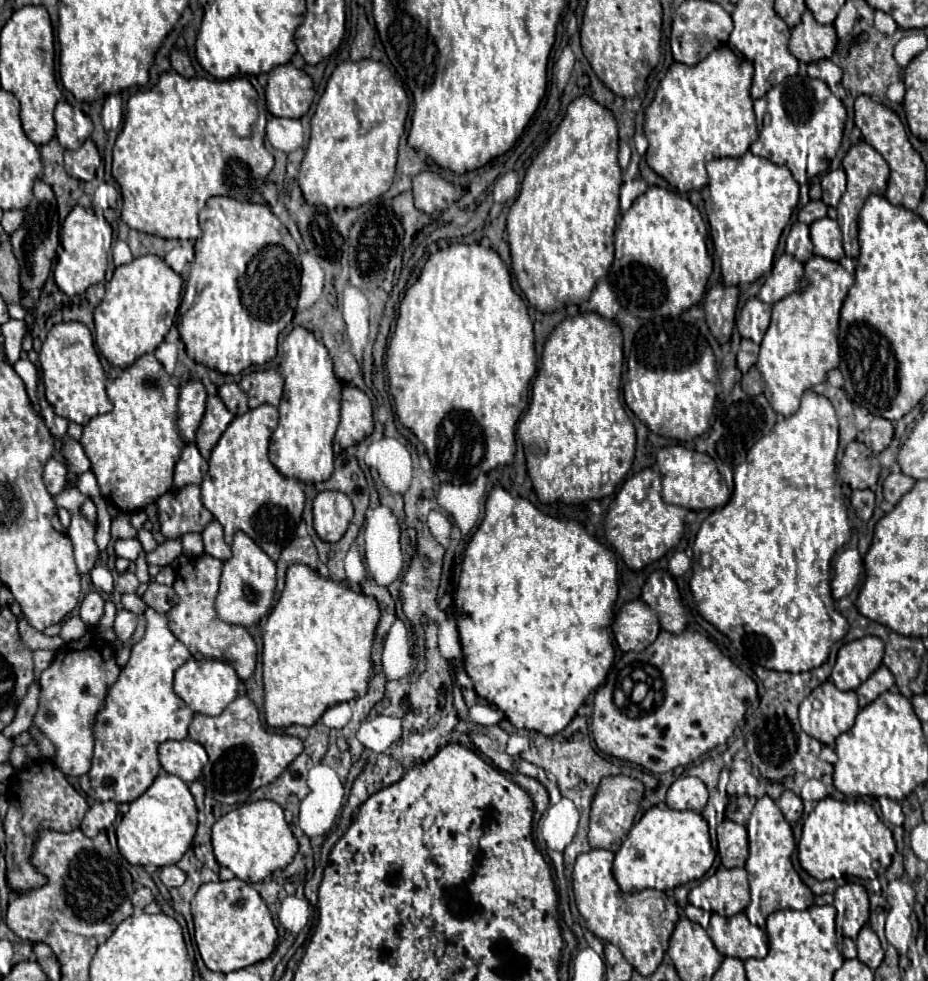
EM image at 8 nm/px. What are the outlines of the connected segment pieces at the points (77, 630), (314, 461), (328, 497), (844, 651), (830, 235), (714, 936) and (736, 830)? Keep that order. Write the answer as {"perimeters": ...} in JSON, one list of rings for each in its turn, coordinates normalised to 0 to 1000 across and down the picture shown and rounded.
{"perimeters":[[[[78,629],[78,631],[69,633],[65,649],[69,653],[82,653],[82,651],[88,651],[93,645],[95,645],[95,639],[88,635],[88,631],[86,629]]],[[[317,333],[304,356],[306,366],[302,370],[302,380],[308,392],[300,413],[302,429],[293,443],[289,466],[310,488],[319,488],[323,492],[353,490],[360,478],[359,450],[366,429],[369,390],[360,382],[351,354],[328,333]]],[[[347,501],[336,513],[338,539],[351,554],[362,554],[375,539],[381,525],[379,511],[366,501]]],[[[929,649],[912,655],[903,664],[894,692],[905,704],[922,704],[950,678],[950,670],[953,653],[948,649]]],[[[888,221],[877,225],[873,229],[873,244],[877,248],[877,260],[884,260],[897,266],[905,266],[909,262],[905,231],[899,223]]],[[[769,931],[761,949],[774,971],[780,976],[804,980],[808,976],[821,978],[828,971],[825,951],[819,945],[810,943],[802,931],[795,931],[791,935],[776,935]]],[[[787,835],[774,841],[774,872],[780,884],[802,884],[806,876],[804,843]]]]}

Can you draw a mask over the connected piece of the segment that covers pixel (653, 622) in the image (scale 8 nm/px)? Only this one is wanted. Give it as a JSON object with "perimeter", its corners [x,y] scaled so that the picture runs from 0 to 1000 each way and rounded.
{"perimeter":[[[692,613],[672,615],[659,635],[664,655],[670,664],[694,664],[711,645],[707,625]]]}

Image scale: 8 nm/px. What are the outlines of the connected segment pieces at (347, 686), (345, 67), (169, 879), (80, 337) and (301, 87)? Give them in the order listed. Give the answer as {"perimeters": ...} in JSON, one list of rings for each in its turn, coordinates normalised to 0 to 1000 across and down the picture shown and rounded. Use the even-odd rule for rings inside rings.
{"perimeters":[[[[315,576],[308,584],[308,598],[293,621],[282,653],[282,680],[284,680],[284,733],[295,743],[313,739],[336,741],[353,721],[379,715],[394,708],[401,684],[399,662],[403,641],[409,631],[409,621],[403,609],[381,604],[373,594],[347,590],[330,576]]],[[[401,60],[366,64],[360,70],[358,78],[353,81],[351,93],[341,107],[341,115],[334,125],[336,127],[334,146],[323,166],[321,187],[330,207],[349,209],[353,213],[362,213],[362,211],[381,213],[416,197],[425,182],[429,144],[435,136],[438,119],[440,119],[440,97],[427,85],[427,81],[416,70],[416,66]]],[[[181,882],[181,884],[177,884],[175,890],[172,890],[172,898],[175,898],[181,906],[185,906],[185,904],[198,902],[200,892],[198,892],[190,882]]],[[[88,329],[58,331],[45,352],[43,372],[47,380],[50,407],[56,411],[60,423],[80,431],[93,433],[99,425],[121,419],[121,411],[114,401],[115,382],[108,372],[99,339]]],[[[302,66],[289,74],[287,107],[295,119],[323,121],[338,101],[336,81],[317,66]]]]}

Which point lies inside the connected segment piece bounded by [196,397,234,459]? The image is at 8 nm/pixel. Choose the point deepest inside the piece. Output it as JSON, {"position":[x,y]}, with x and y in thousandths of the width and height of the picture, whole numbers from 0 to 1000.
{"position":[233,427]}

